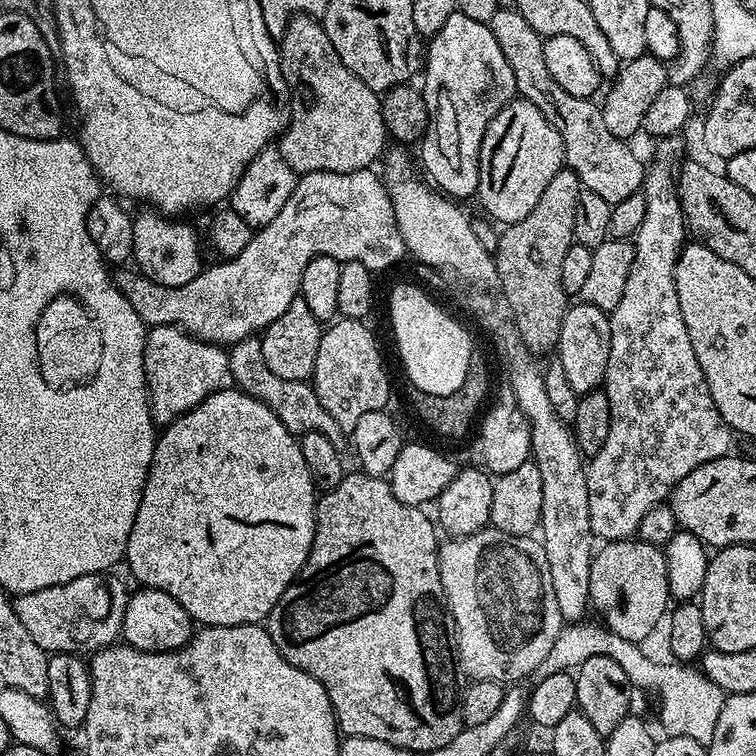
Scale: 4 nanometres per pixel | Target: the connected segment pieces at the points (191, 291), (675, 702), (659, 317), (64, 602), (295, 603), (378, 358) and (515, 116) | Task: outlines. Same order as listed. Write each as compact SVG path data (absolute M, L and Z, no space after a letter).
M363 168L362 170L354 170L353 172L305 172L297 179L294 190L290 194L290 198L286 198L286 206L282 206L282 210L278 214L274 214L274 218L264 228L257 228L253 231L250 242L246 246L246 250L242 250L242 254L231 258L221 259L221 264L210 263L197 274L192 282L187 282L184 286L162 286L152 283L150 278L144 276L139 271L115 273L114 280L118 285L120 293L126 298L126 302L130 302L130 306L134 306L134 310L142 318L145 326L157 328L158 326L170 326L173 324L175 328L182 328L189 332L191 336L195 336L198 340L205 340L208 344L219 344L221 346L231 346L237 344L242 338L253 334L263 333L264 329L270 326L270 322L274 322L274 318L282 315L282 310L287 310L290 302L294 302L300 296L300 283L302 282L302 274L306 270L306 266L310 264L315 256L329 256L341 262L345 260L353 260L354 262L362 262L362 266L366 266L373 274L380 274L383 268L388 268L391 264L399 262L403 256L406 256L404 239L398 230L398 222L394 218L394 206L390 202L390 194L388 189L379 175L375 176L372 168Z
M568 622L560 629L558 638L554 638L554 646L550 654L546 654L542 666L534 673L536 680L546 678L550 674L558 674L575 670L580 667L586 658L605 656L614 658L622 670L626 670L628 682L633 689L644 692L657 692L660 695L660 724L670 736L694 738L694 742L707 745L714 738L714 726L718 726L718 714L722 714L722 706L726 699L717 684L710 682L699 667L689 666L684 662L671 662L672 664L659 664L651 660L643 652L641 645L635 640L627 640L614 634L604 627L603 623L588 624L589 622Z
M679 135L665 136L659 141L656 148L656 160L647 165L644 173L643 194L646 198L646 215L642 218L642 226L638 226L634 237L636 253L634 254L634 266L630 268L630 278L626 278L626 290L622 290L622 299L618 301L618 306L610 313L608 321L610 322L610 362L606 366L606 374L602 391L610 398L610 438L606 438L606 446L598 450L596 456L587 461L586 471L588 474L588 493L590 494L590 526L592 527L593 537L601 541L611 542L614 540L627 540L635 537L640 531L642 518L654 506L665 503L671 497L672 492L676 489L676 484L690 474L690 470L698 470L706 462L710 462L719 456L729 455L734 439L734 433L729 428L728 423L718 414L718 406L714 406L714 398L710 398L710 390L706 386L706 378L702 374L702 366L698 366L698 358L694 358L694 346L690 346L690 334L686 334L686 322L682 322L682 310L678 306L678 290L674 282L674 270L680 257L680 252L684 249L686 243L686 225L682 206L680 205L680 195L676 189L678 179L678 168L674 163L668 160L679 161L681 159L680 151L683 150L684 144L680 141Z
M95 572L74 578L74 582L62 582L62 586L46 586L46 590L16 596L12 602L14 614L18 614L30 638L34 638L34 642L38 642L40 649L46 653L99 652L121 639L122 618L130 595L122 581L108 578L103 572Z
M359 470L349 471L338 482L338 486L327 489L316 502L316 533L310 554L297 574L292 585L284 591L282 598L274 606L269 614L266 627L270 638L276 644L276 648L298 670L318 678L326 690L326 694L332 703L332 709L336 715L336 727L345 737L361 736L362 738L374 738L378 742L386 742L390 746L398 746L410 750L413 754L427 754L430 750L438 750L454 738L465 728L465 722L460 713L461 685L456 685L456 672L458 676L458 653L456 651L456 638L450 619L450 613L446 607L444 587L440 577L440 553L438 551L438 539L436 540L437 525L433 517L428 516L423 507L398 502L394 498L394 490L391 483L382 476L367 476Z
M341 317L320 335L311 385L318 400L345 434L350 434L365 413L383 411L390 398L390 380L373 332L364 320Z
M513 98L501 112L493 118L482 138L480 151L480 191L478 201L487 215L497 225L507 226L522 222L542 190L550 186L550 178L565 167L563 138L528 100Z

